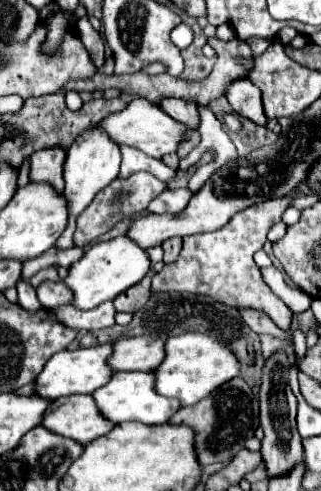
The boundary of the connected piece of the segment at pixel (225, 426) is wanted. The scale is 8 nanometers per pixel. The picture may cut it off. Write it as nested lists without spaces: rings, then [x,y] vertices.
[[[235,377],[229,383],[217,387],[203,401],[183,407],[169,423],[177,425],[183,423],[195,429],[197,433],[195,447],[201,465],[209,465],[215,461],[229,461],[239,449],[243,449],[245,439],[253,437],[255,429],[259,427],[259,401],[253,389],[241,377]]]

